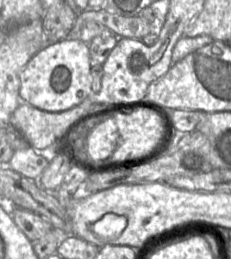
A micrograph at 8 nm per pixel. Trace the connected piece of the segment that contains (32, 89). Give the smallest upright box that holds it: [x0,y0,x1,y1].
[19,38,92,112]

